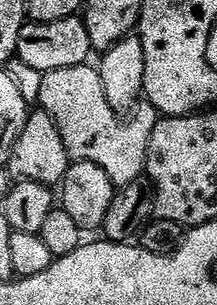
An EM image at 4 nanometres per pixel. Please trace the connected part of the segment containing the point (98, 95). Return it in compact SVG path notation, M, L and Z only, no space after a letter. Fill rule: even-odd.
M88 63L70 69L45 71L41 79L44 80L40 83L39 106L52 118L54 125L58 125L69 160L93 163L98 169L106 169L106 177L110 177L117 189L129 187L141 178L139 175L145 174L150 135L158 121L155 107L141 106L131 117L117 115L114 109L110 109L110 101L106 101L99 70Z

